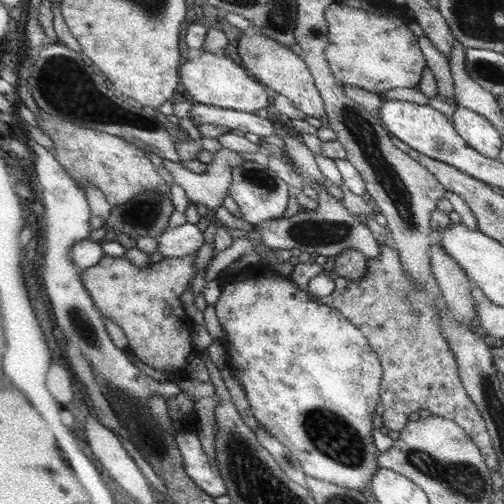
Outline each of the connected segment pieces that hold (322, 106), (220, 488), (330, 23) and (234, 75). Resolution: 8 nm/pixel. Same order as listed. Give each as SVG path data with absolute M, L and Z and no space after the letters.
M249 30L242 31L237 48L238 54L242 58L242 66L246 66L256 78L260 79L260 82L272 89L274 94L281 94L290 99L290 102L298 110L302 110L308 118L318 119L328 126L326 103L319 93L318 85L310 68L300 55L296 55L293 49L284 47L283 44L268 38L267 35Z
M185 430L175 432L178 450L183 458L184 471L206 494L216 497L227 494L222 477L209 462L208 456L202 451L198 435Z
M333 2L325 10L328 46L325 58L334 78L343 85L358 86L380 95L391 88L412 88L420 82L426 60L420 52L418 37L400 18L382 16L380 12L350 8Z
M206 51L196 60L186 62L180 70L184 86L195 103L252 114L260 108L268 108L270 98L264 86L252 80L230 57Z

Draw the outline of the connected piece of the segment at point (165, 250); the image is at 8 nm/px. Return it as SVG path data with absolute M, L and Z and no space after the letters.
M185 223L178 227L169 227L158 235L158 252L162 257L186 257L200 250L209 234L204 234L198 226Z

